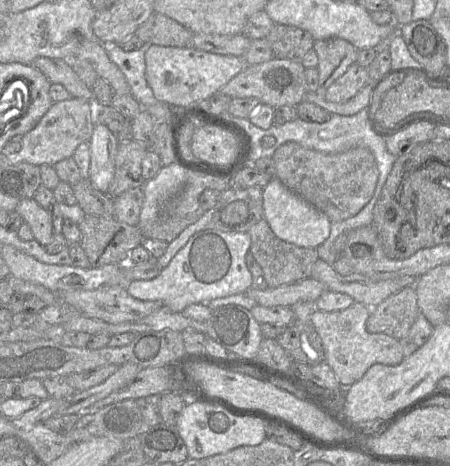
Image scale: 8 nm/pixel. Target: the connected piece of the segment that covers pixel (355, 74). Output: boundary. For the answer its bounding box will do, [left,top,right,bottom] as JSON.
[324,62,369,103]

